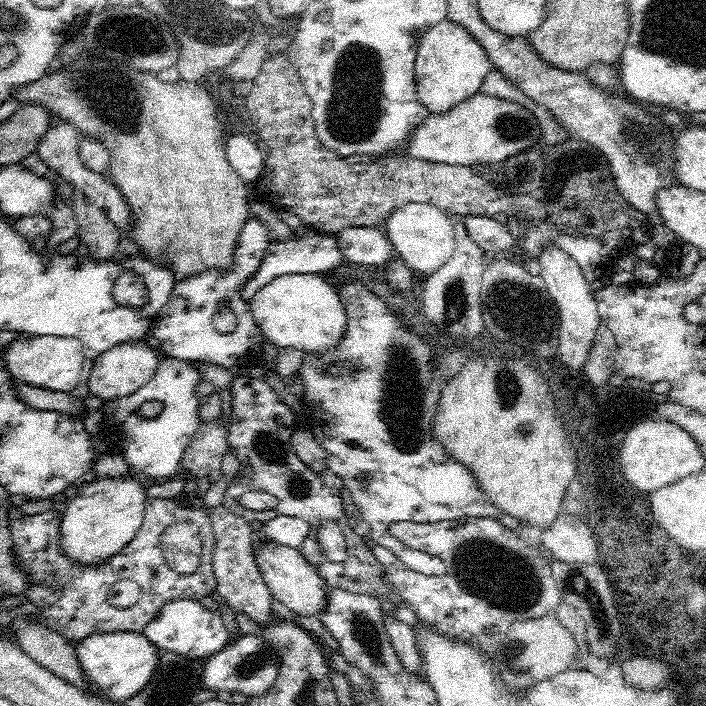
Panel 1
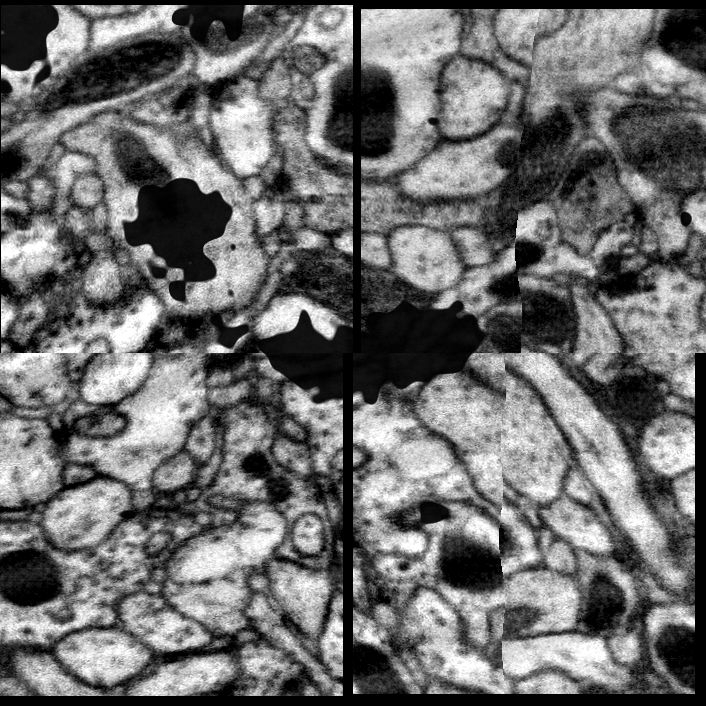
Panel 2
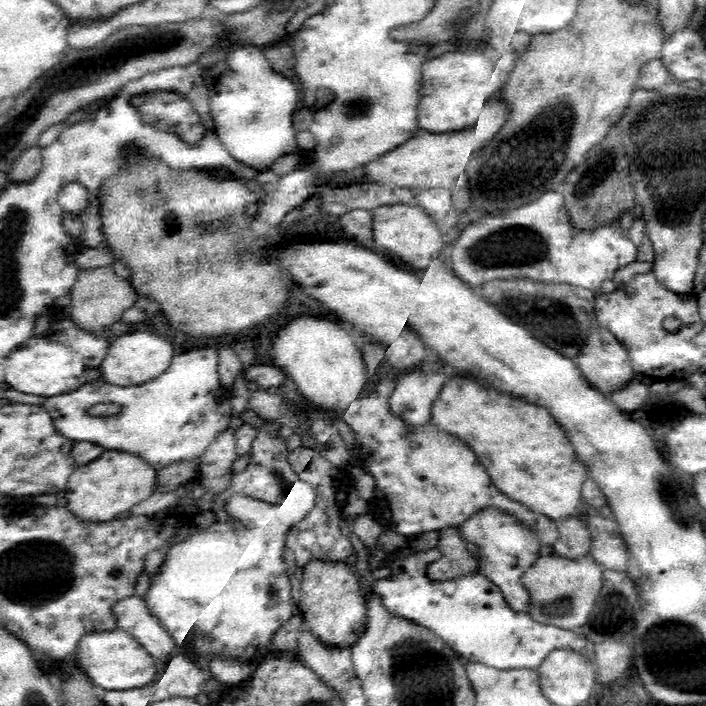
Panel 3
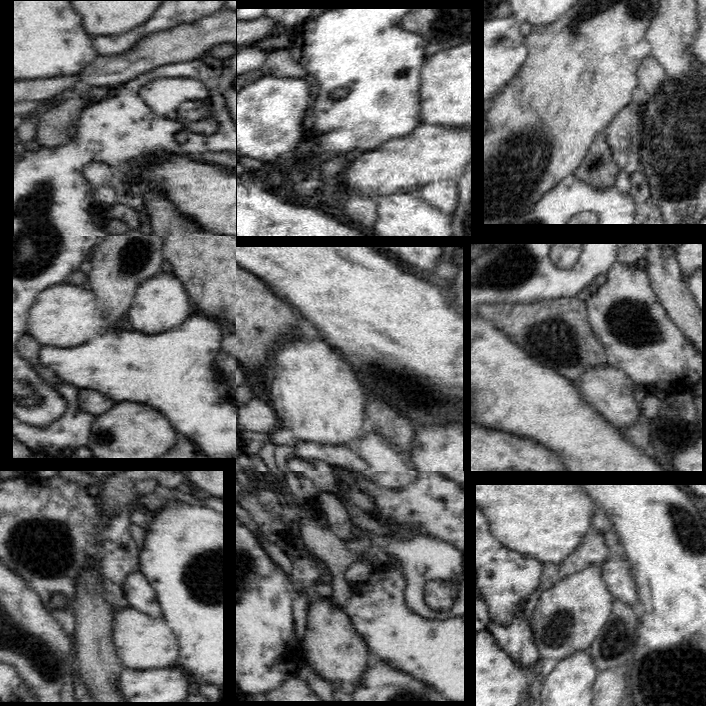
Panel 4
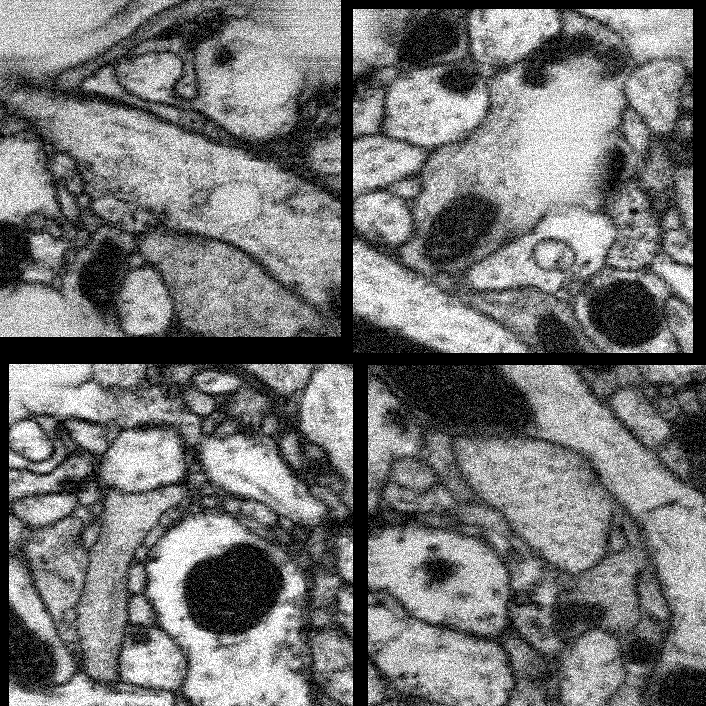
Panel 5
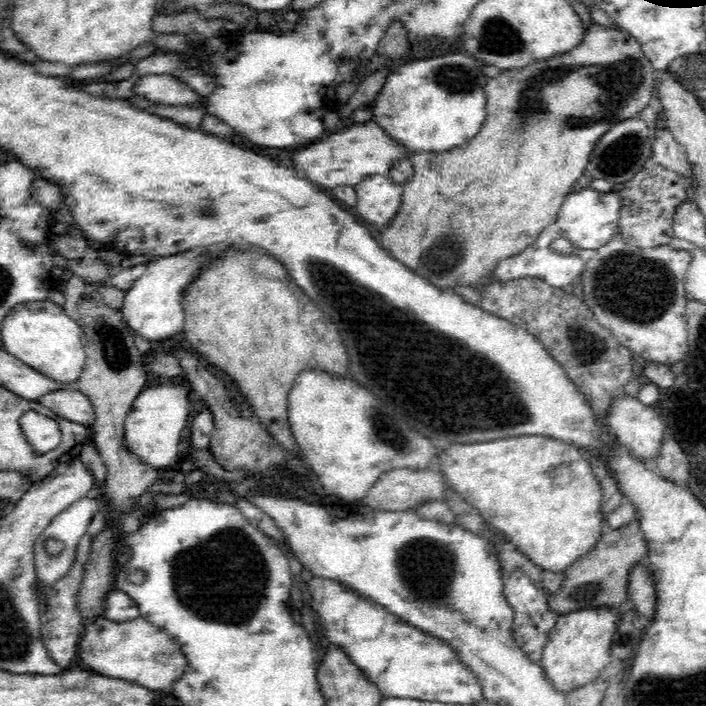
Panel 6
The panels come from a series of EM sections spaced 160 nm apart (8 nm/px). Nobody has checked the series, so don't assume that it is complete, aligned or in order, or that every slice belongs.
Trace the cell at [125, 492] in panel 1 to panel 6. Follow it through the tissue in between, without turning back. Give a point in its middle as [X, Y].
[152, 432]

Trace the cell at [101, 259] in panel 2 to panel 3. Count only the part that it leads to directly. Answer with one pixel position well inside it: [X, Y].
[99, 298]

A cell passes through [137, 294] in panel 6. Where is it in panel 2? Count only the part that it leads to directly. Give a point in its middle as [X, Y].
[111, 376]

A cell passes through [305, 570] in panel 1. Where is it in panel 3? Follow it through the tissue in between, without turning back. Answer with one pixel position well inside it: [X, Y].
[331, 598]

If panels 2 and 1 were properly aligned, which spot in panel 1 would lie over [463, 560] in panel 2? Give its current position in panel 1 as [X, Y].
[481, 570]

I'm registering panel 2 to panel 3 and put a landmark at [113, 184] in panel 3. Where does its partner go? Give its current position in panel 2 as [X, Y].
[123, 185]

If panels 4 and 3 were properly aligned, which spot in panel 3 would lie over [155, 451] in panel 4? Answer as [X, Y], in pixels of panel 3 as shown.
[140, 485]

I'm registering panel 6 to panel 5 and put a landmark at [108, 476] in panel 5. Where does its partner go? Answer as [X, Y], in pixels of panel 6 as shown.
[107, 462]

